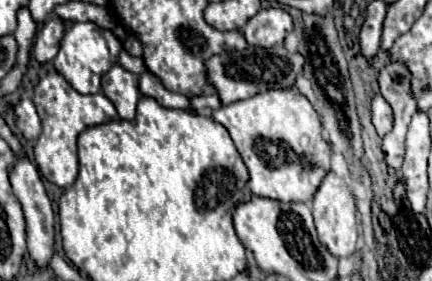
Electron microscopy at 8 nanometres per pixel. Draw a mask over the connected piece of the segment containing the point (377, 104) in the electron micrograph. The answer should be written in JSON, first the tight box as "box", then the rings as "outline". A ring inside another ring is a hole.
{"box":[371,94,393,136],"outline":[[[381,94],[373,98],[371,112],[373,112],[373,126],[377,134],[385,136],[393,128],[393,110],[389,110],[389,104],[385,102],[385,98],[381,98]]]}

